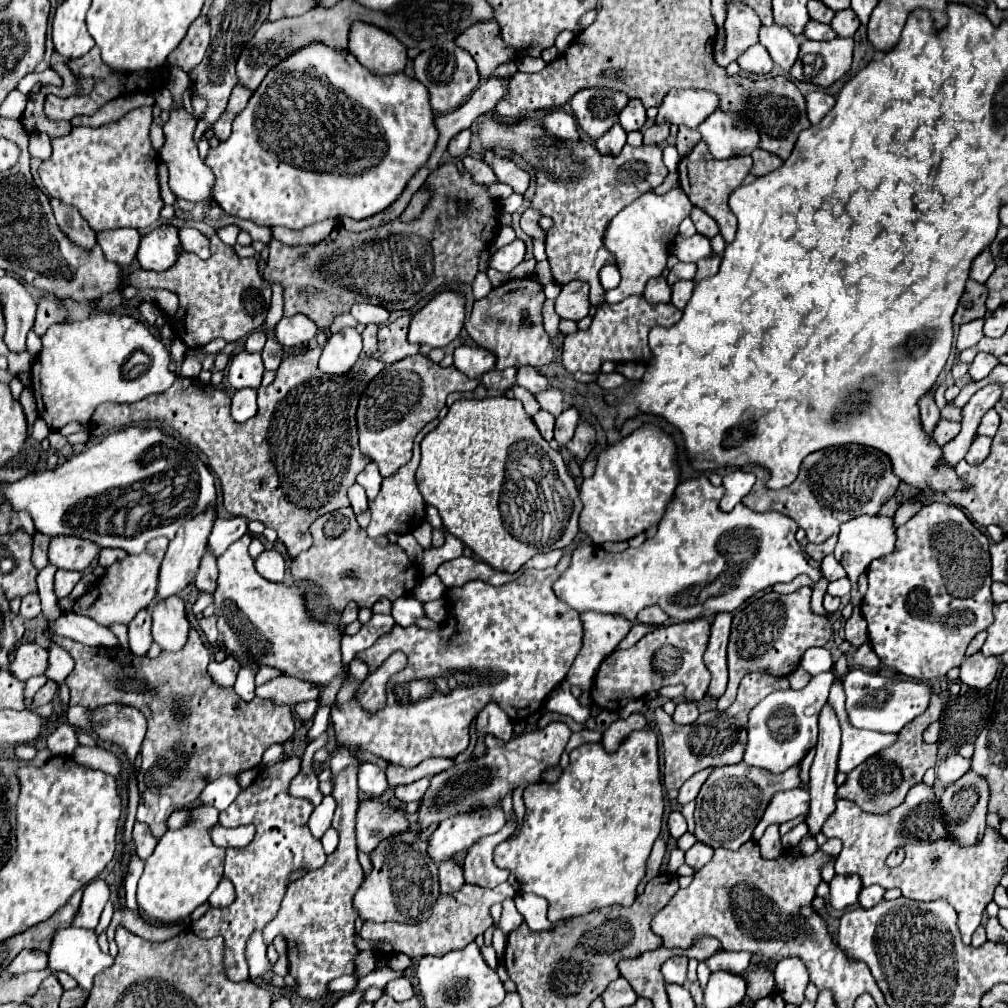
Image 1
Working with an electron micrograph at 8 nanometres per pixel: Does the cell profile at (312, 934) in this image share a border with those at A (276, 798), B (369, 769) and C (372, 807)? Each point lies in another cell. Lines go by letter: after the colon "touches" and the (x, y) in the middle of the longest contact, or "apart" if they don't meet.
A: touches (279, 906)
B: touches (356, 780)
C: touches (356, 826)

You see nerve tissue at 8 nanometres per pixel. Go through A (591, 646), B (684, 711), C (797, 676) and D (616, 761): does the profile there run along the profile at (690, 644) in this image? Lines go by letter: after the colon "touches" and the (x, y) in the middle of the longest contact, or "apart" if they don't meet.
A: touches (597, 670)
B: touches (688, 701)
C: apart
D: apart

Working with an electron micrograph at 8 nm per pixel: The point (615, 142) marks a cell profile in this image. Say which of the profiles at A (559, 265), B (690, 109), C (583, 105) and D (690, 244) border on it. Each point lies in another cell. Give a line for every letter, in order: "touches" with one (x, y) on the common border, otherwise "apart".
A: touches (609, 154)
B: apart
C: touches (606, 131)
D: apart

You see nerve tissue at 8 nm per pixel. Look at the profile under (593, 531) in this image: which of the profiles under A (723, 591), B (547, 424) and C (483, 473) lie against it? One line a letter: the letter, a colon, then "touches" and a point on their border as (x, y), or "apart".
A: touches (668, 505)
B: apart
C: touches (580, 511)

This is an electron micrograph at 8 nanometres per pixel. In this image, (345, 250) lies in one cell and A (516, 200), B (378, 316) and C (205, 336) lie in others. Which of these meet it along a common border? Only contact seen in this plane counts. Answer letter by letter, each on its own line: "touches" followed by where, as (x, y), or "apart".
A: touches (500, 207)
B: touches (370, 303)
C: touches (265, 280)

